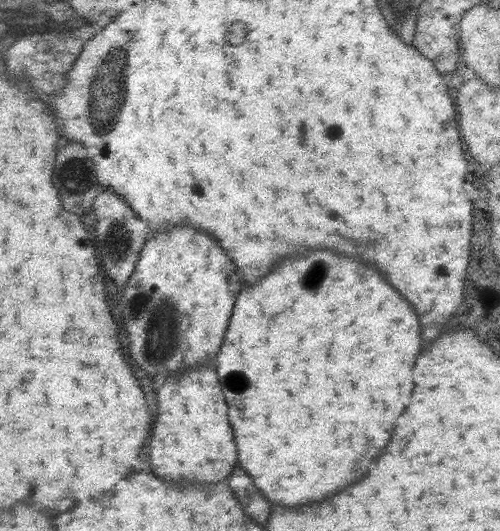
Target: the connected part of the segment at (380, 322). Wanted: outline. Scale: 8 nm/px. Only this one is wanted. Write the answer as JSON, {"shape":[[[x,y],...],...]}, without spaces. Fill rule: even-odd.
{"shape":[[[305,250],[303,256],[283,260],[269,276],[257,286],[249,286],[249,292],[241,292],[235,302],[233,318],[217,356],[217,374],[225,400],[229,404],[229,422],[233,426],[239,462],[245,472],[255,478],[253,484],[265,494],[271,504],[285,504],[289,508],[301,508],[309,502],[319,502],[335,492],[341,492],[347,484],[359,482],[369,472],[369,462],[383,450],[393,436],[393,426],[411,402],[413,392],[413,364],[421,352],[421,326],[419,318],[409,302],[373,268],[357,258],[343,258],[329,250]]]}

